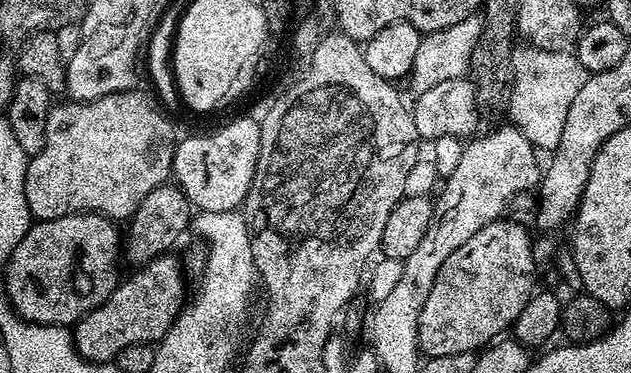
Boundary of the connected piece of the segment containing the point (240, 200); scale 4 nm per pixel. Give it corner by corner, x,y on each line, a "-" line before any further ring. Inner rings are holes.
241,115
211,135
183,138
176,144
172,178
188,201
200,212
238,210
245,202
252,185
256,163
260,153
260,138
257,126
248,115

